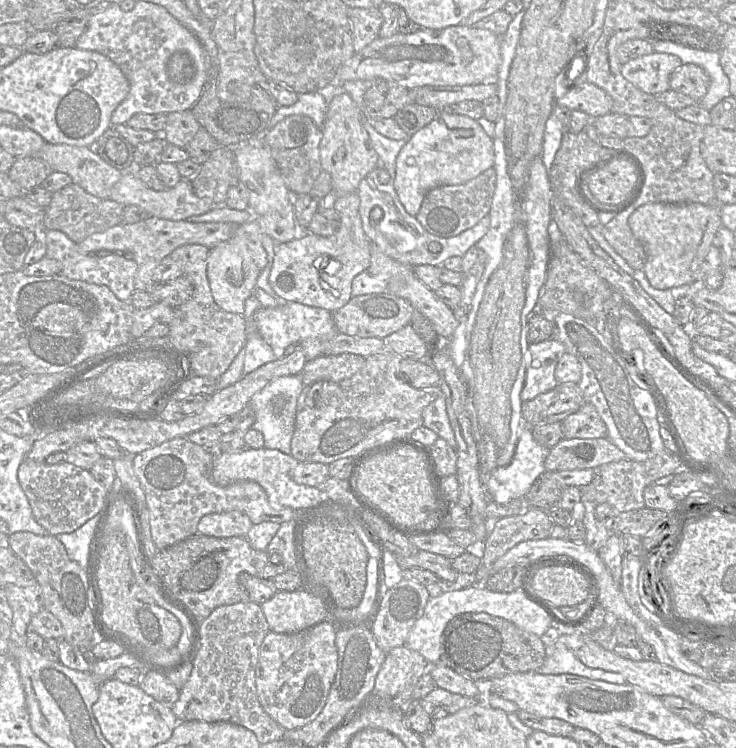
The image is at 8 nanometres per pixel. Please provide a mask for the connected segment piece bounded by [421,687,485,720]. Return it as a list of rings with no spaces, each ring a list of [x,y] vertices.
[[[439,687],[431,691],[421,701],[424,710],[434,720],[454,714],[479,702],[485,703],[485,701],[480,701],[480,699],[455,694]]]

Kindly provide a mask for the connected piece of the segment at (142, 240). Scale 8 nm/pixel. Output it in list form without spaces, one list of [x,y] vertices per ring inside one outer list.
[[[150,216],[149,218],[139,221],[133,224],[120,223],[113,226],[104,232],[94,233],[77,243],[78,250],[85,255],[96,255],[99,251],[123,251],[124,255],[128,259],[133,259],[137,264],[137,272],[134,279],[135,290],[144,290],[147,286],[151,286],[154,282],[152,279],[153,272],[159,263],[169,256],[175,249],[184,245],[200,244],[211,249],[216,247],[218,244],[231,238],[239,225],[233,222],[189,222],[187,220],[172,221],[162,218]]]

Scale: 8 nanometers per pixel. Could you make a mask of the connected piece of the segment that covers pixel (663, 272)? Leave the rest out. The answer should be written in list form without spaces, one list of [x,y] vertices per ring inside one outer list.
[[[647,203],[636,209],[628,224],[643,245],[646,262],[643,271],[652,287],[658,290],[677,288],[696,281],[691,262],[703,237],[710,205],[702,203]]]

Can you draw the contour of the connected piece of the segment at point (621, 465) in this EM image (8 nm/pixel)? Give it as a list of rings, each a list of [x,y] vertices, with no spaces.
[[[629,459],[594,468],[592,481],[580,488],[582,505],[592,502],[612,505],[618,513],[645,507],[643,491],[648,486],[644,464]]]

